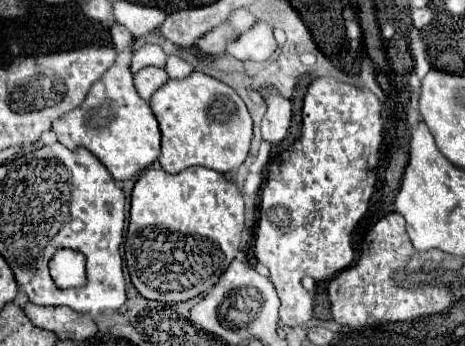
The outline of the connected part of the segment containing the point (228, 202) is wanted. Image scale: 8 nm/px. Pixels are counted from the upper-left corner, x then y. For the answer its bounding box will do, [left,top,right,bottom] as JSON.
[125,168,243,302]

